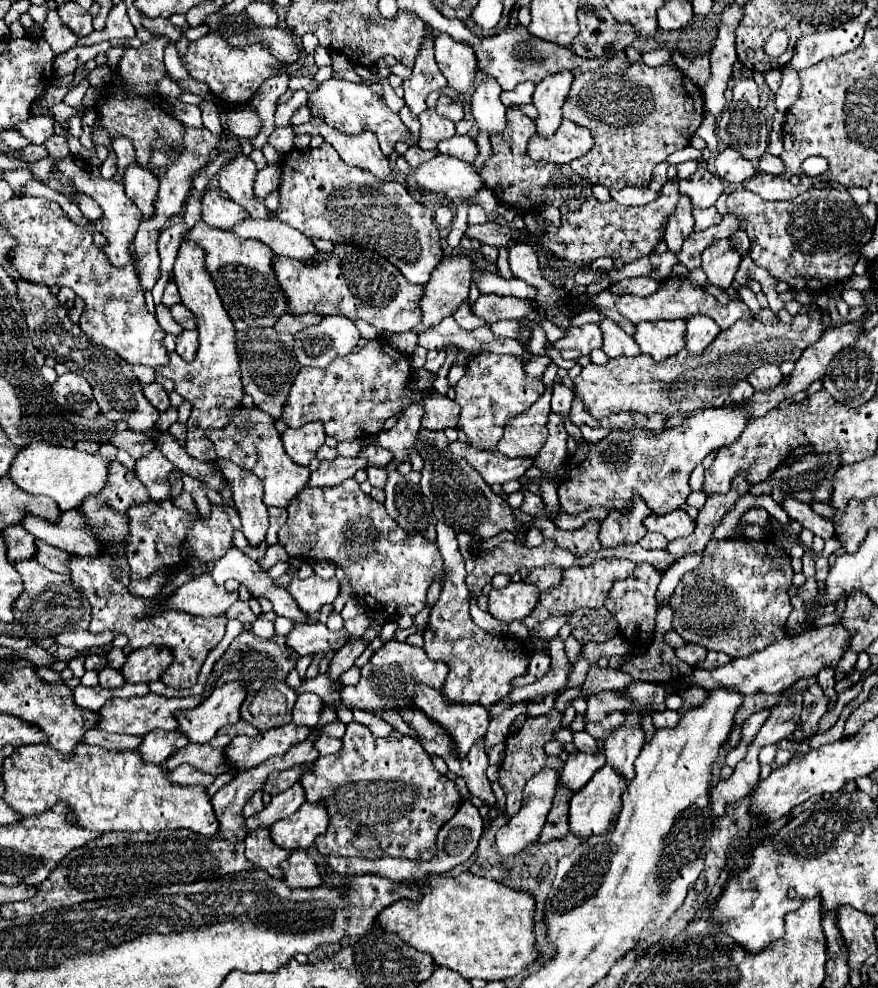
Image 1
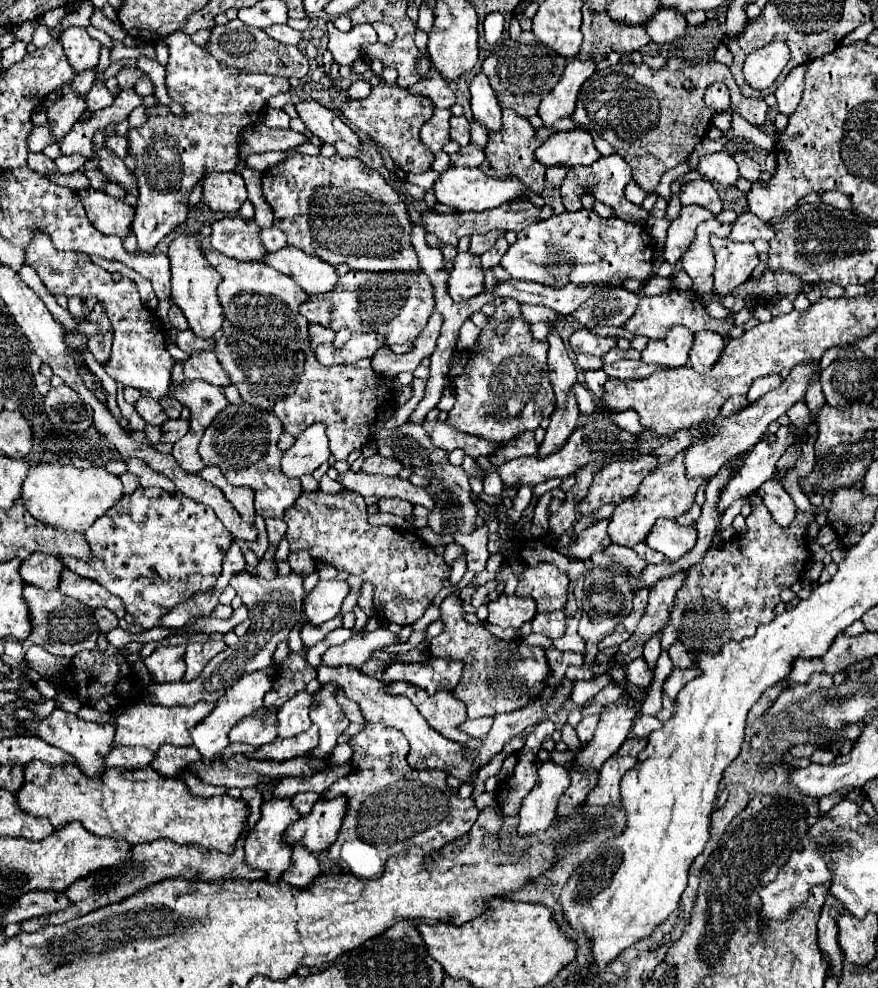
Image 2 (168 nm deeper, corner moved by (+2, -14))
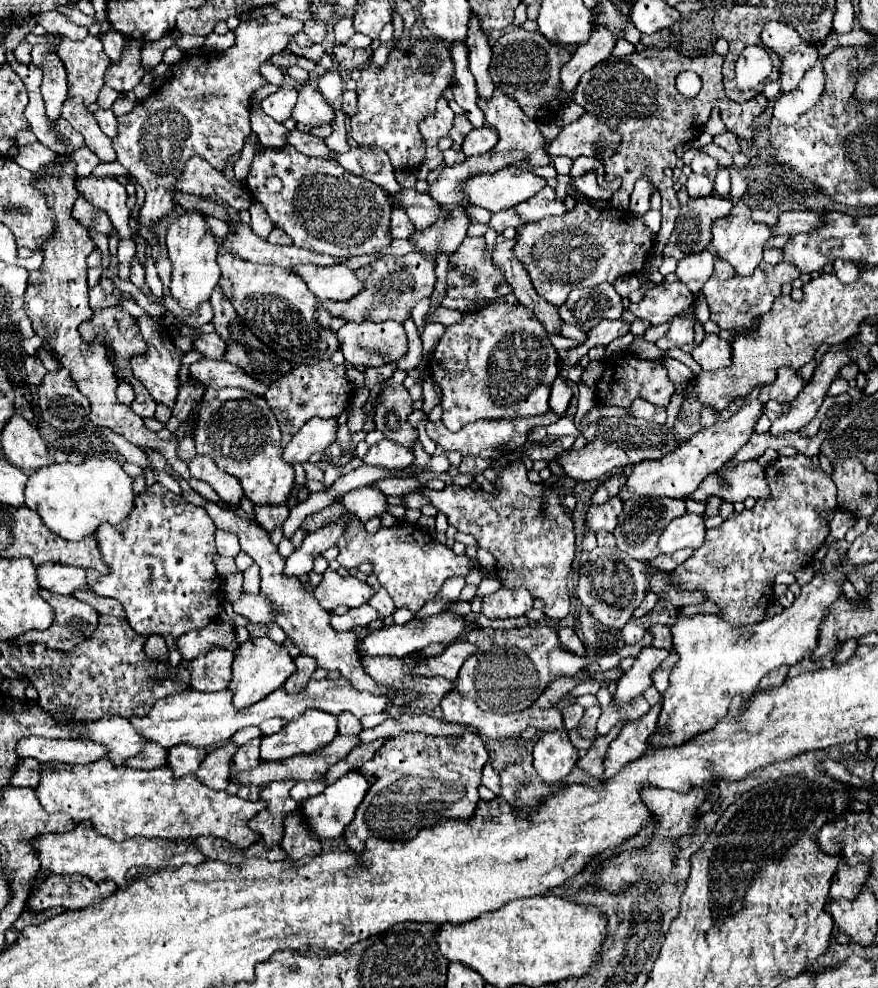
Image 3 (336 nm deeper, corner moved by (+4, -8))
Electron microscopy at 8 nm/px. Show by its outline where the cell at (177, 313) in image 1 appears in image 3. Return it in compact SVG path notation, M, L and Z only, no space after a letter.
M217 333L201 335L195 341L195 349L201 351L207 359L215 359L215 361L223 361L225 359L225 341Z

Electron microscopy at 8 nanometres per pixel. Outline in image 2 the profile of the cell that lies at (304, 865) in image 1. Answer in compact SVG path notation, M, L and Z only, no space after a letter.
M295 845L293 847L293 857L291 857L291 865L289 869L283 873L283 881L291 883L293 887L307 887L309 883L313 883L313 879L319 875L319 861L313 853L309 853L307 849Z

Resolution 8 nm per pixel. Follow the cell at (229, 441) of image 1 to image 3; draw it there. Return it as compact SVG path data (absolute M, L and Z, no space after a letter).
M207 389L201 409L199 409L199 423L193 433L197 453L211 455L219 469L227 471L235 479L239 479L243 493L255 505L283 505L293 489L293 467L281 459L281 431L277 419L263 397L257 397L243 389Z

